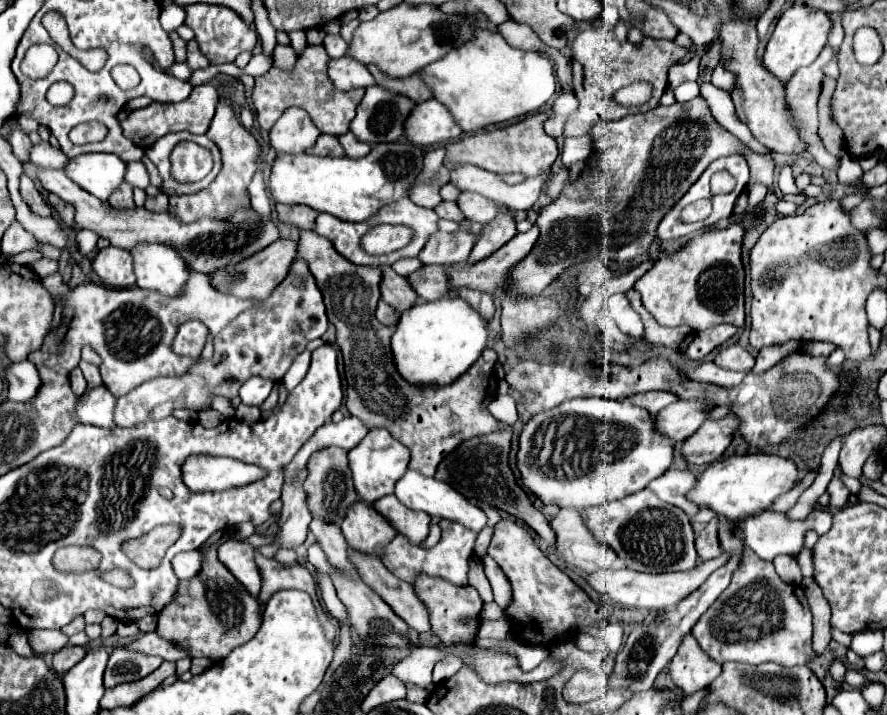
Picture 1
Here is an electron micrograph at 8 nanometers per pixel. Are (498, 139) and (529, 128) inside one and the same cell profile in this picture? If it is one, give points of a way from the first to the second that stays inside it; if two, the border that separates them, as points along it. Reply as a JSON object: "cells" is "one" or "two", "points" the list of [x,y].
{"cells":"one","points":[[516,139]]}

